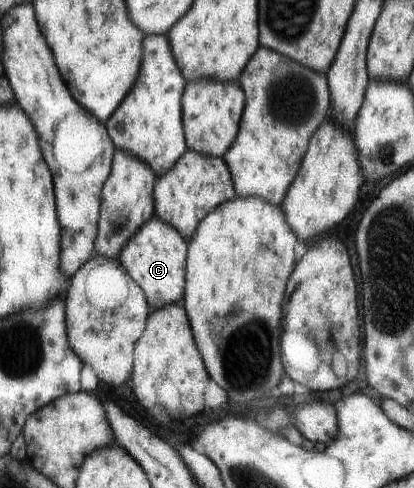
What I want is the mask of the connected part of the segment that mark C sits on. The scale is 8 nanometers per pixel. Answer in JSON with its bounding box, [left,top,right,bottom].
[119,217,187,308]

